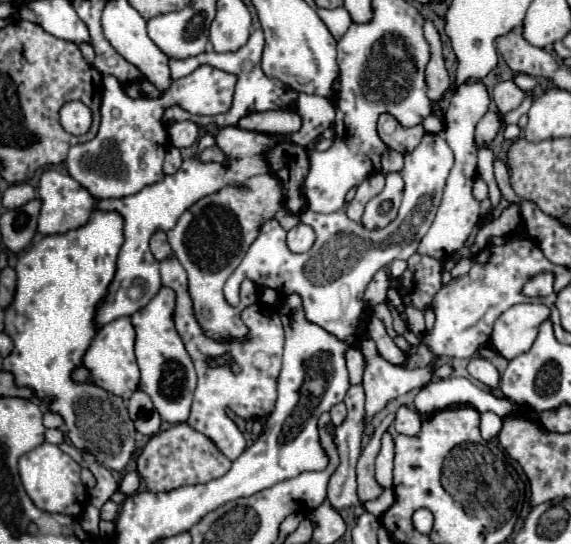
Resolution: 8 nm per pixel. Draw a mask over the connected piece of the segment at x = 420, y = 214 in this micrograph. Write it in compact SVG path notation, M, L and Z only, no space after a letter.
M426 134L422 138L422 142L412 152L404 154L404 168L402 168L400 174L404 178L406 188L404 188L404 200L402 200L400 212L394 218L394 222L390 222L382 230L366 230L360 222L350 220L344 210L332 212L332 214L318 214L318 212L310 210L310 226L316 232L316 242L314 242L312 250L308 250L304 254L290 252L288 246L286 246L286 230L278 224L278 220L268 220L262 226L262 230L260 230L258 238L254 240L254 244L250 246L250 250L246 252L240 266L228 278L228 282L224 286L226 302L230 306L238 306L238 302L240 302L240 284L242 284L244 278L250 278L258 286L272 288L282 296L298 294L302 298L302 306L304 306L304 314L306 314L308 322L314 322L316 326L322 326L326 332L334 334L338 340L346 342L348 346L356 346L358 332L360 332L360 322L366 318L366 304L362 300L362 292L364 292L366 284L372 280L372 276L380 268L388 266L392 260L396 260L396 258L408 260L418 250L418 244L420 244L422 236L428 232L428 228L434 222L434 214L436 214L436 208L440 206L442 192L444 192L444 186L446 186L446 178L448 178L452 166L454 166L454 154L448 148L442 134Z

